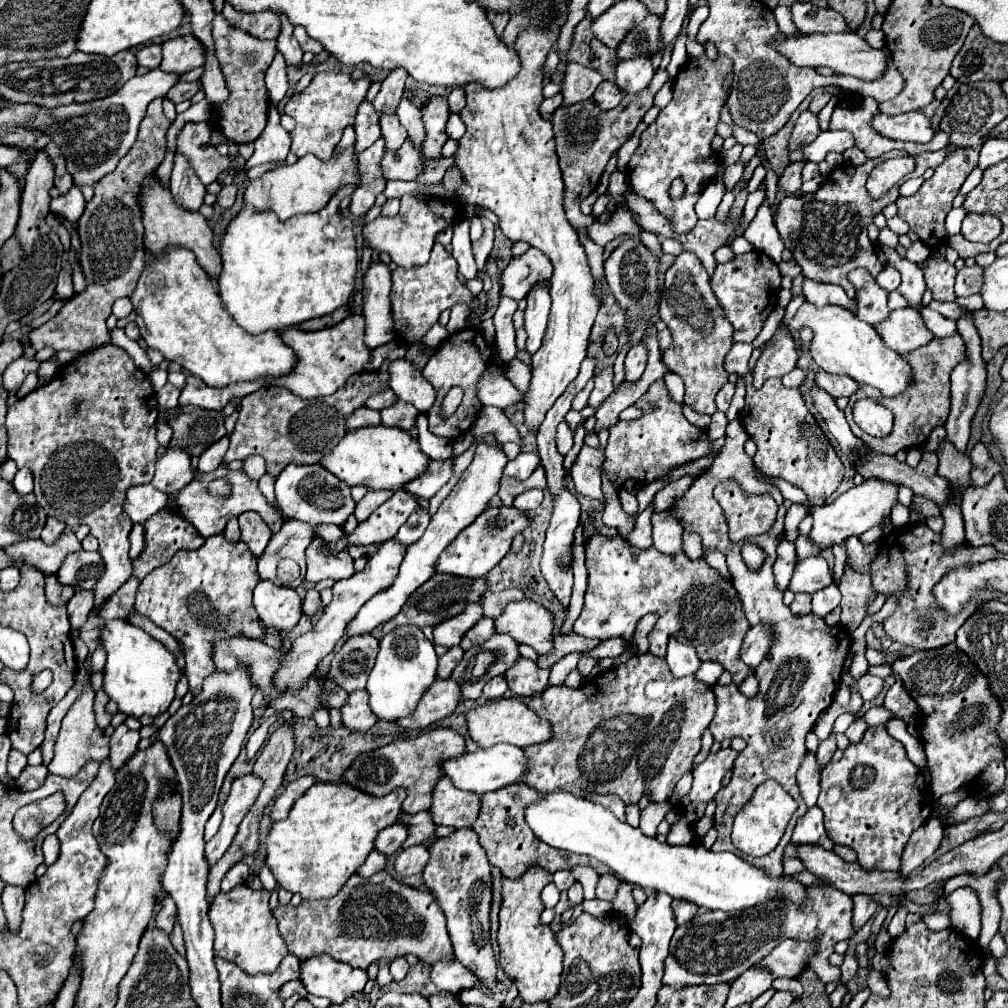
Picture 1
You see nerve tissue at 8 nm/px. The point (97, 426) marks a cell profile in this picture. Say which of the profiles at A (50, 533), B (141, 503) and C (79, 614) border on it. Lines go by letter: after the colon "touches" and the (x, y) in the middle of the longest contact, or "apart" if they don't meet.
A: touches (58, 520)
B: touches (124, 500)
C: touches (93, 600)

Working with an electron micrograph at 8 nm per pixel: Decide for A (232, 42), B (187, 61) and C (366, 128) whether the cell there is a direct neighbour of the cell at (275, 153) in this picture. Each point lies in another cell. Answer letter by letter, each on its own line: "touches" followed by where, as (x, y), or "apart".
A: touches (265, 125)
B: apart
C: apart

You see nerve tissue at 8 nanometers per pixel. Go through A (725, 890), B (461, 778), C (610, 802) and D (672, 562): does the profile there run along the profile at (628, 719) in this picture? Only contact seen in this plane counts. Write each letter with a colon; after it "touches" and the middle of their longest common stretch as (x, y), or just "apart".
A: touches (566, 791)
B: touches (527, 764)
C: touches (607, 793)
D: touches (656, 655)

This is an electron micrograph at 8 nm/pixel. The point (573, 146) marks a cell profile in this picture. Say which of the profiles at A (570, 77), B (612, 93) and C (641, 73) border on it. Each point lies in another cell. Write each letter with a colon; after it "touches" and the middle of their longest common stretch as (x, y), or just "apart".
A: touches (576, 102)
B: touches (607, 109)
C: touches (645, 87)

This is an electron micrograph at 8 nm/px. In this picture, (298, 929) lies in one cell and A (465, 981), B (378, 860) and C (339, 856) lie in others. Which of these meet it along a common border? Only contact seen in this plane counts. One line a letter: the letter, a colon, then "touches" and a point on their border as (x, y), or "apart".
A: touches (441, 959)
B: touches (368, 876)
C: touches (333, 895)

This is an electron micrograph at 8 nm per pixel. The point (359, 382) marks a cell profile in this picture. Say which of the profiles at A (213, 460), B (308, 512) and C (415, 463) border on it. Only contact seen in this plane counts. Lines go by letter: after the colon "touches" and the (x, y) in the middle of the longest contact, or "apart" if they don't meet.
A: touches (227, 449)
B: touches (296, 464)
C: touches (333, 447)

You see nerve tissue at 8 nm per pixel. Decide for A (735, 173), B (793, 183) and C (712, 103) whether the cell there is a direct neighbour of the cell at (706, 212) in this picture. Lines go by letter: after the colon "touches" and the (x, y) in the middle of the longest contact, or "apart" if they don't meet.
A: touches (724, 185)
B: apart
C: touches (695, 204)

